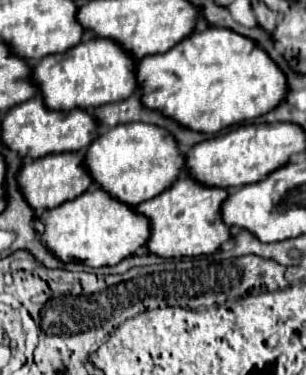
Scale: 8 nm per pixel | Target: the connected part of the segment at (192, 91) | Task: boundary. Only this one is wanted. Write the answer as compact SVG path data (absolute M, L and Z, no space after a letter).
M226 28L192 32L168 52L140 58L134 72L146 108L160 110L180 126L206 134L258 118L276 108L286 94L282 70L250 38Z

